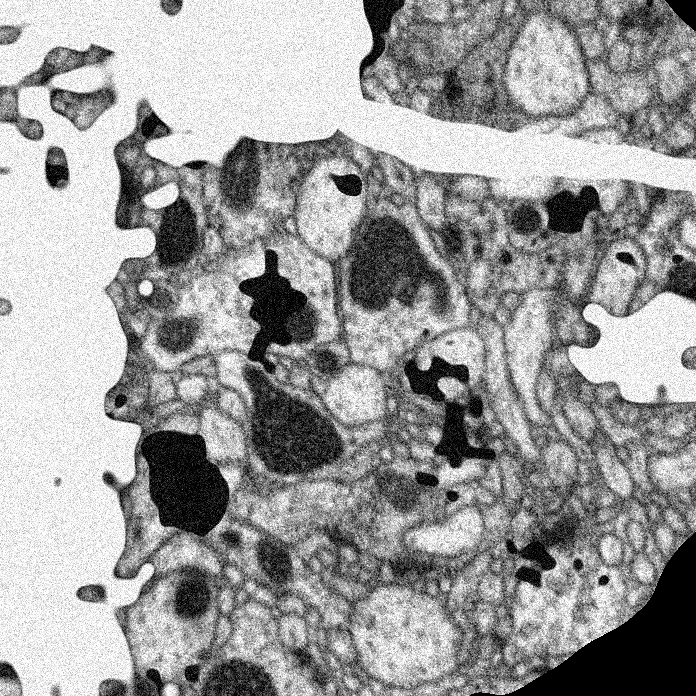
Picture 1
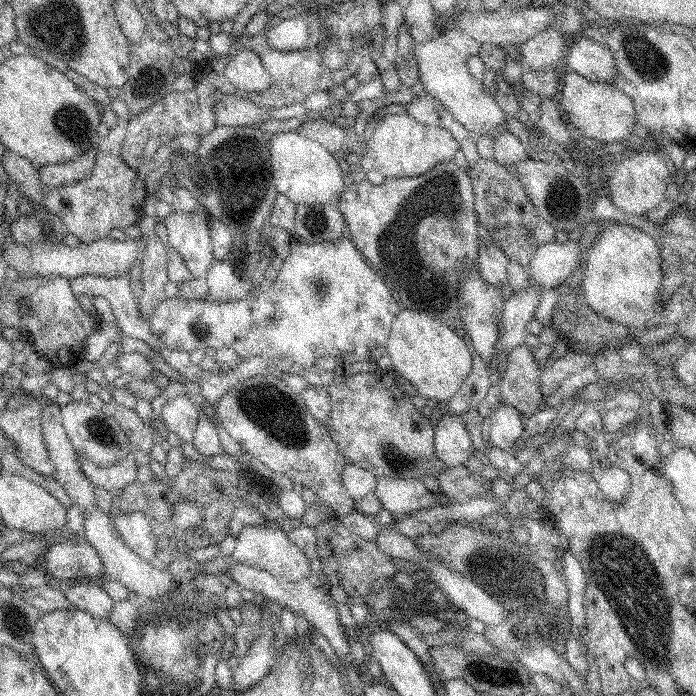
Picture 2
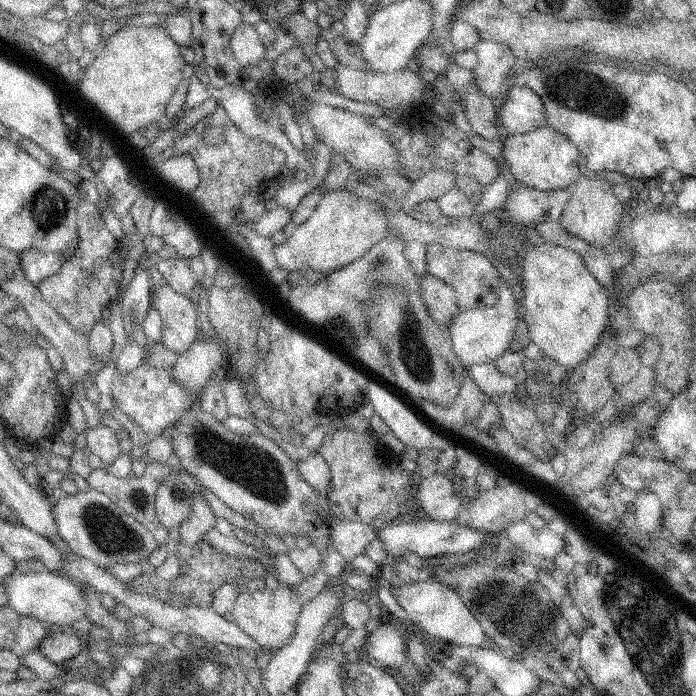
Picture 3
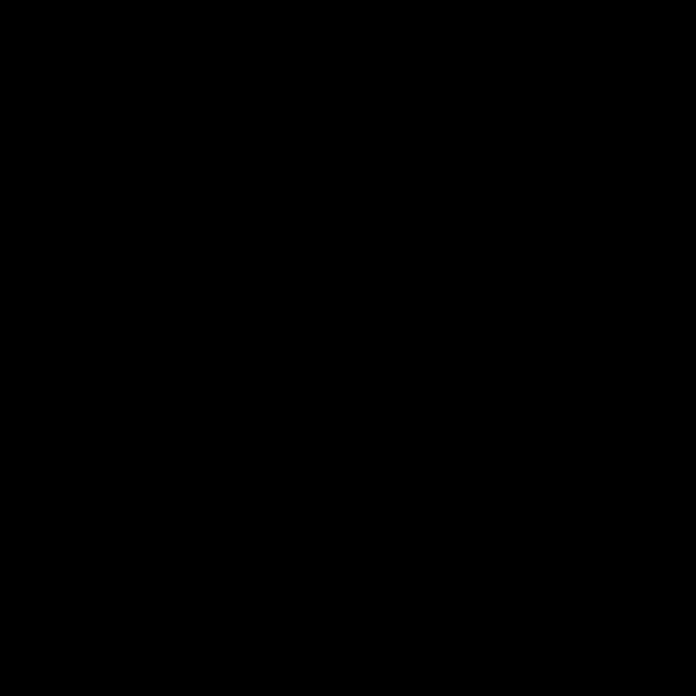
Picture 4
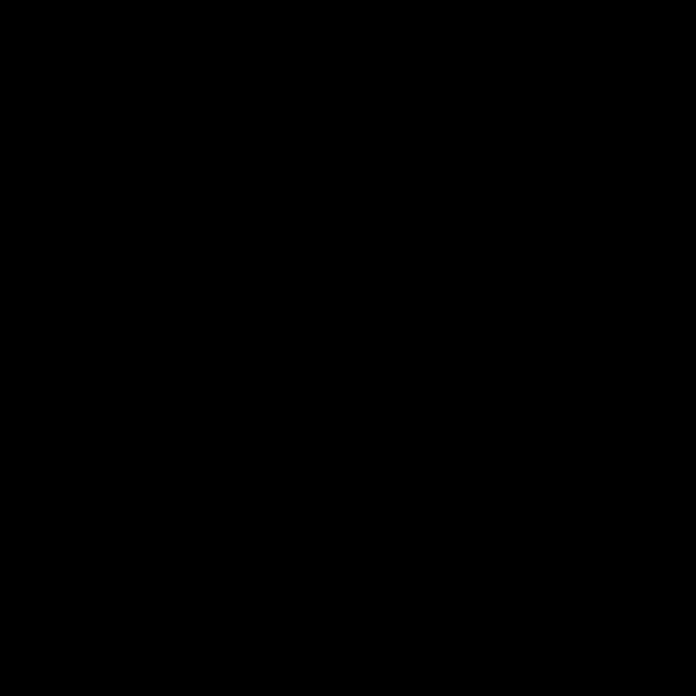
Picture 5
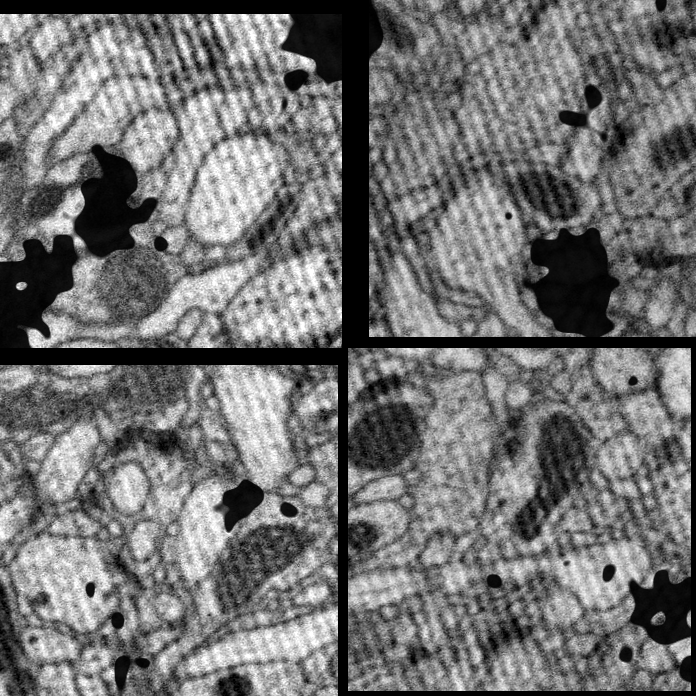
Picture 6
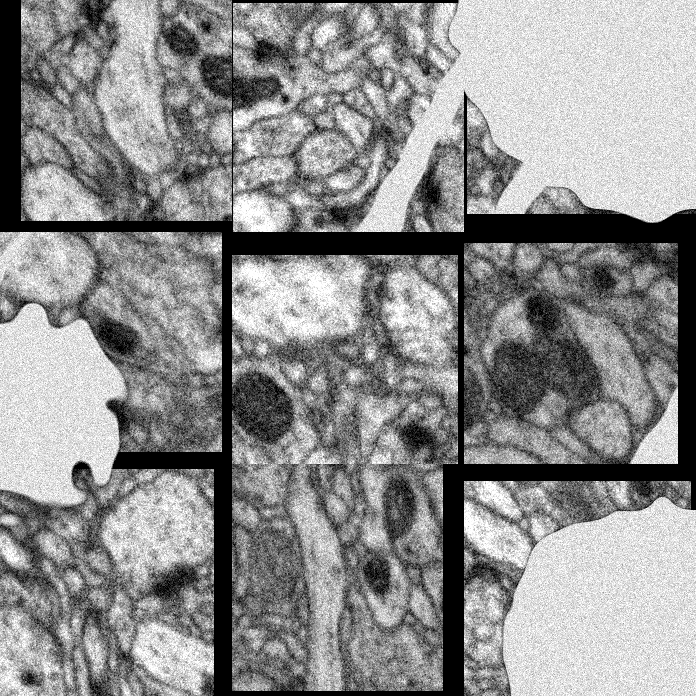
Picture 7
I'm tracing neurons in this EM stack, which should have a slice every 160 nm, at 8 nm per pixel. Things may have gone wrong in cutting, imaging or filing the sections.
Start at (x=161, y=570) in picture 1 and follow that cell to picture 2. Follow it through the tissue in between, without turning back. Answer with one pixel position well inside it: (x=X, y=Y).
(x=53, y=176)

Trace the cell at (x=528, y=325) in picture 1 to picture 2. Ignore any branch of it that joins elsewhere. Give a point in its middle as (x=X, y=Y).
(x=440, y=65)

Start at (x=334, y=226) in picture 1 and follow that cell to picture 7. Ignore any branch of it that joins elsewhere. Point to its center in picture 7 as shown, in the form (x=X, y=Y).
(x=29, y=260)

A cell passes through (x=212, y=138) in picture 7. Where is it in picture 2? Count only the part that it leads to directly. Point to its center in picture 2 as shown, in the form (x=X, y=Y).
(x=270, y=551)

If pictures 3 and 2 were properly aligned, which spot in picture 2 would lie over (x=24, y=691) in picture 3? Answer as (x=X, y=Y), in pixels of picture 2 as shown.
(x=17, y=599)

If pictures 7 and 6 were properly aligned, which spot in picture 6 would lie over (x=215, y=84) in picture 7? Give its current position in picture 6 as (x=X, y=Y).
(x=567, y=497)

